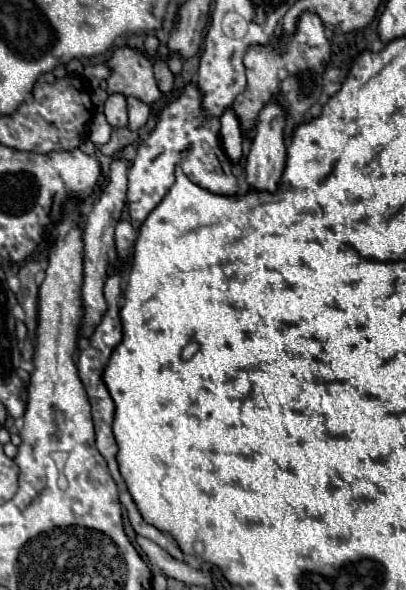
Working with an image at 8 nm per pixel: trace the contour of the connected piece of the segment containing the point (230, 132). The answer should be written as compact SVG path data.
M226 109L226 113L222 113L220 117L220 137L222 137L222 147L226 151L226 155L232 161L240 161L242 157L242 129L240 129L240 121L238 115L234 113L234 109Z

